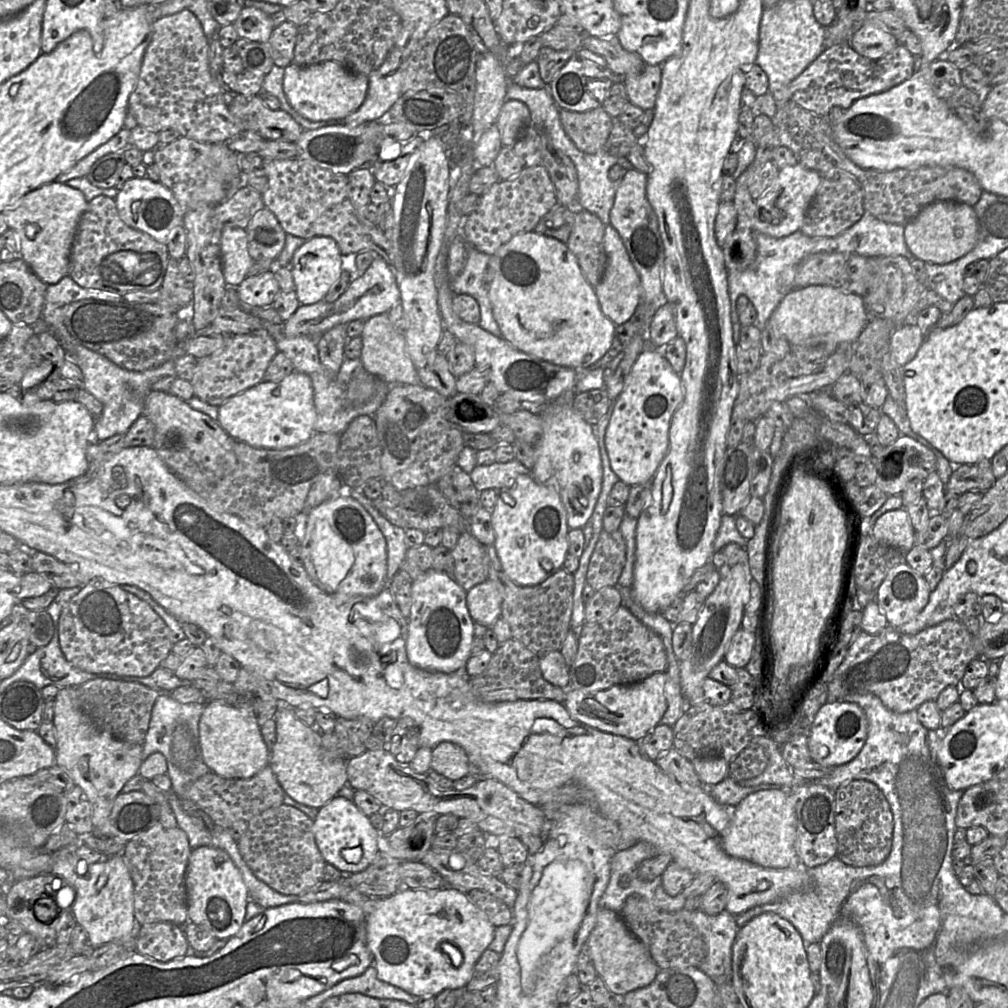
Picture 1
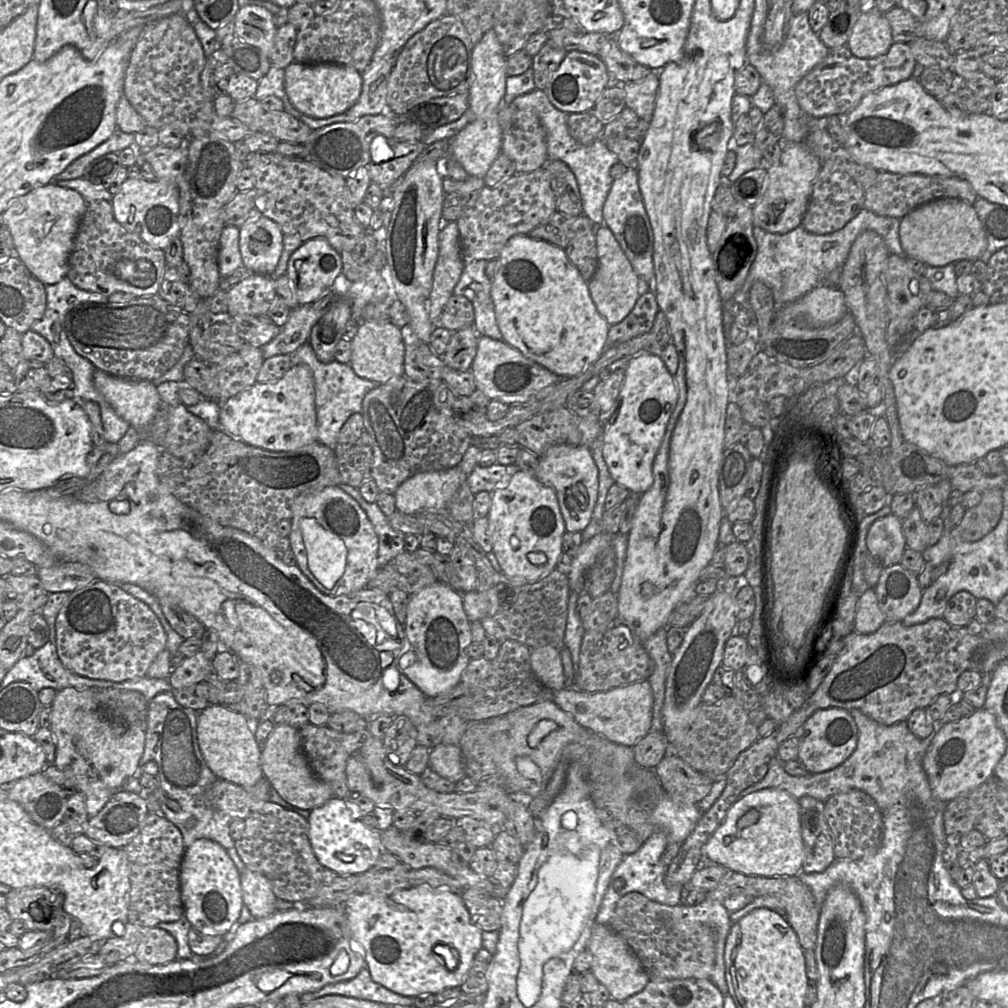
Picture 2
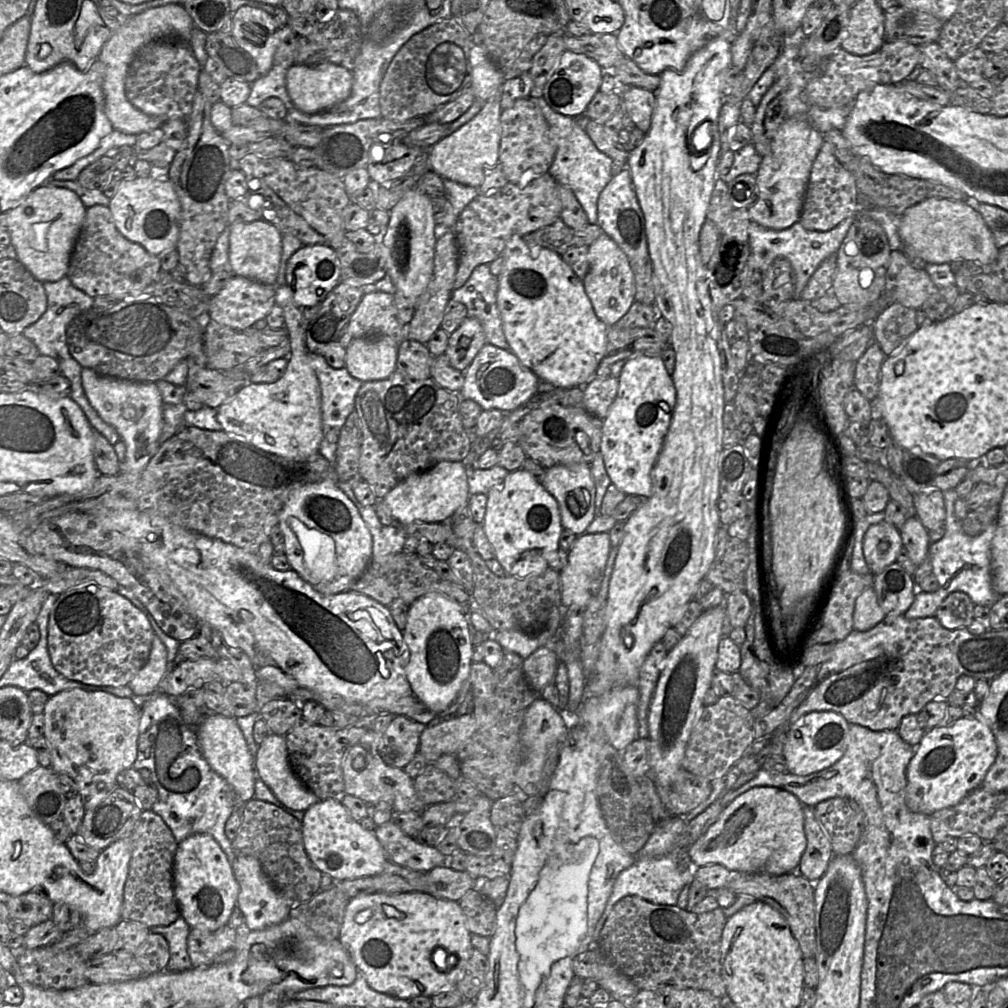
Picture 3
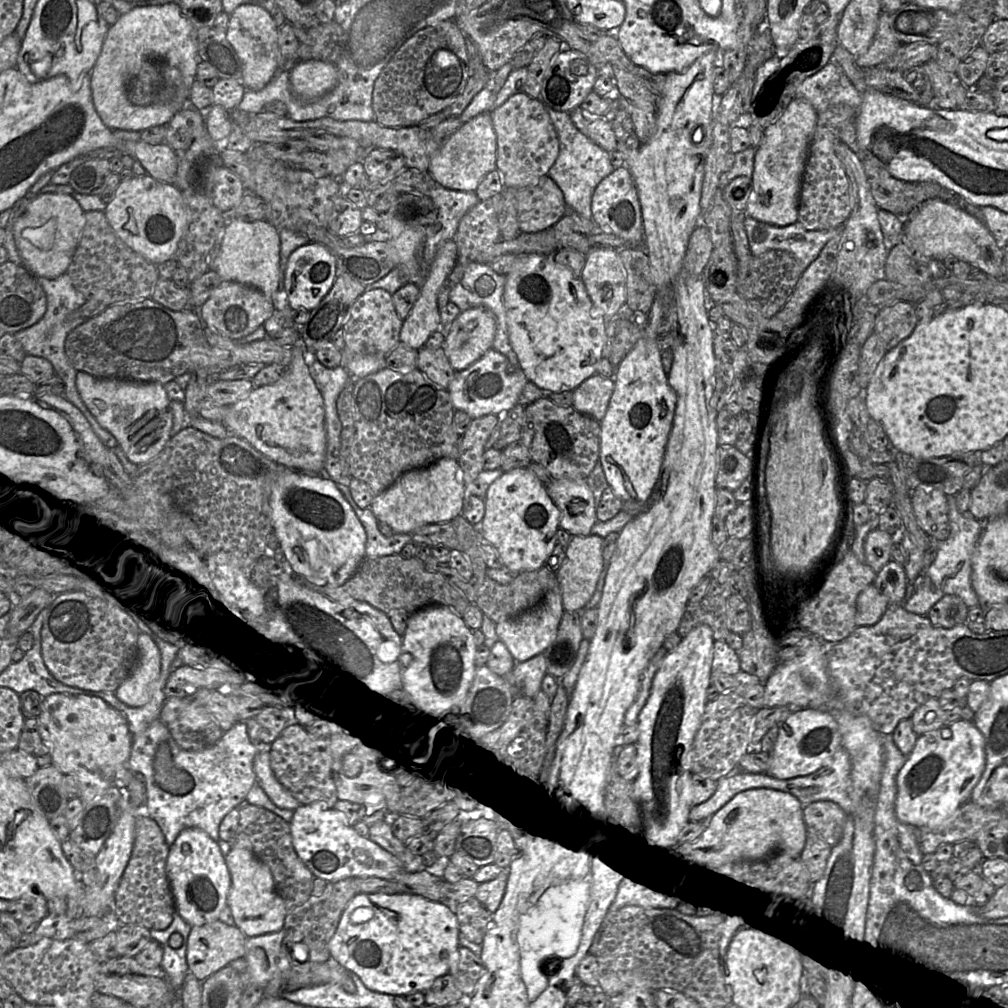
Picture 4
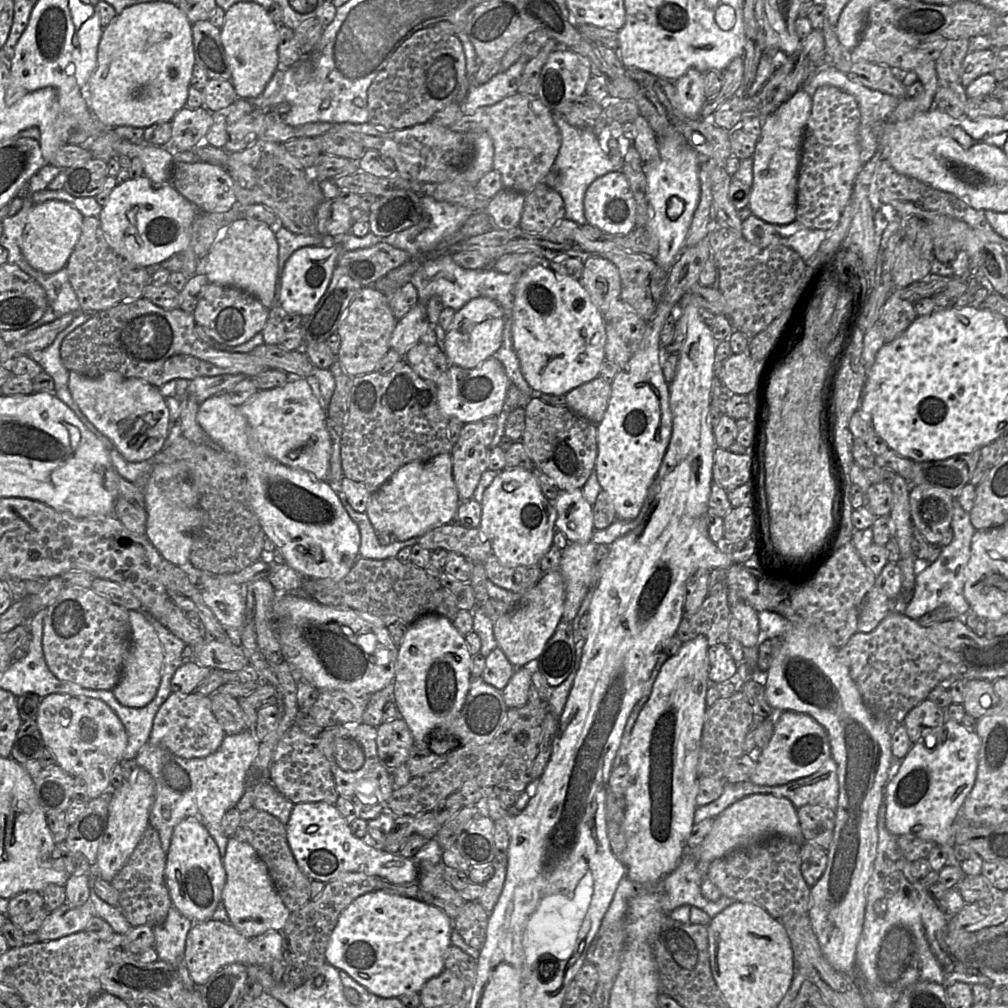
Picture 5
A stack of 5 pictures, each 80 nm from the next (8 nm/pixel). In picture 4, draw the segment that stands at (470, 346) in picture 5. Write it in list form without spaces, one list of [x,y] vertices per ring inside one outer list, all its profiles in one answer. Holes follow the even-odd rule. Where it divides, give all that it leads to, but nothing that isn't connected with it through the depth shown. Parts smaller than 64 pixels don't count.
[[[484,307],[462,311],[452,324],[443,345],[456,372],[470,367],[493,348],[496,317]]]

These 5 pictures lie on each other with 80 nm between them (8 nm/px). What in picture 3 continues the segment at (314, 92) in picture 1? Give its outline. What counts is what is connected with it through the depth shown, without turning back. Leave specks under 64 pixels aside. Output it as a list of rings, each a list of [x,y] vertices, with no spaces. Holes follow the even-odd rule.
[[[330,63],[294,64],[286,71],[286,88],[294,106],[307,114],[327,111],[345,101],[351,94],[353,74],[345,67]]]

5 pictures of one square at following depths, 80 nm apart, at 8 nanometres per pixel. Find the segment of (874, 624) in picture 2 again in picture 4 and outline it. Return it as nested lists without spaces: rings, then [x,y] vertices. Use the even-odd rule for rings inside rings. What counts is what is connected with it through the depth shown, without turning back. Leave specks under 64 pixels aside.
[[[872,584],[865,588],[856,601],[857,627],[873,626],[891,606],[888,599]]]

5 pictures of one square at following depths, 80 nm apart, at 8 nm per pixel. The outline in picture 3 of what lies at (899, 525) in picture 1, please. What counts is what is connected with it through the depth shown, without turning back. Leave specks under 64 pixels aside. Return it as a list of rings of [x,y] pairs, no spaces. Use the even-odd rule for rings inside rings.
[[[885,521],[871,525],[864,536],[863,552],[871,572],[876,575],[897,562],[903,548],[900,530]]]

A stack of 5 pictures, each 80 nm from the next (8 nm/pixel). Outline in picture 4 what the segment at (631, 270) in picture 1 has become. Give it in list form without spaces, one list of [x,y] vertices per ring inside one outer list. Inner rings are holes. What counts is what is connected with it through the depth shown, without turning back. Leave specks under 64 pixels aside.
[[[593,246],[586,255],[581,280],[599,314],[611,318],[626,304],[626,279],[619,252],[612,247]]]

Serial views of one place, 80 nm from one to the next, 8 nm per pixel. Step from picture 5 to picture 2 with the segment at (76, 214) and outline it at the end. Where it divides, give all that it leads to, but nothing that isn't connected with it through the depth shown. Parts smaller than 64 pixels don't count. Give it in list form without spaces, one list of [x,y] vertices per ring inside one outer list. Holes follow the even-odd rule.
[[[53,182],[15,199],[2,213],[14,241],[14,255],[45,286],[56,284],[66,277],[74,238],[86,205],[77,191]]]

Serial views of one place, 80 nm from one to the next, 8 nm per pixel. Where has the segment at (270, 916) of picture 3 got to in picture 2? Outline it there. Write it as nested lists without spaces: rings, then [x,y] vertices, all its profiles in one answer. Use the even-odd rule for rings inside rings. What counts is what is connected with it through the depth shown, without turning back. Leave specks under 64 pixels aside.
[[[245,868],[240,873],[243,903],[248,907],[252,919],[260,919],[273,914],[277,897],[270,881],[261,873]]]

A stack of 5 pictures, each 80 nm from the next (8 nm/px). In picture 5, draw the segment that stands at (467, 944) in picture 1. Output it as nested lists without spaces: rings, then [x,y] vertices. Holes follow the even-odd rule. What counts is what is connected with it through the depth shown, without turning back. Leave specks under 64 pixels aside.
[[[374,890],[356,898],[341,912],[325,957],[327,963],[346,972],[371,993],[383,998],[398,998],[410,992],[419,993],[429,979],[445,969],[443,954],[452,945],[452,931],[453,920],[438,907],[385,890]]]

